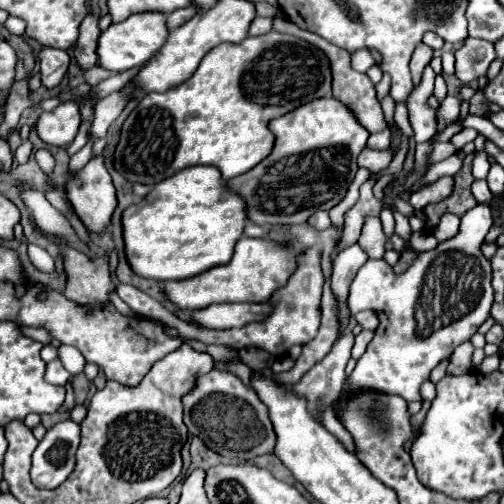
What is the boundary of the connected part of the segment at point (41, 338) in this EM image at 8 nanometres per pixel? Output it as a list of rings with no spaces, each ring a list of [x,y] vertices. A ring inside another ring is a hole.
[[[22,327],[22,333],[31,339],[46,345],[51,341],[50,334],[44,328]]]

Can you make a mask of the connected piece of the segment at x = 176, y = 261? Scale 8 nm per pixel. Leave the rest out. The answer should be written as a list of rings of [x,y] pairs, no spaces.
[[[186,167],[152,187],[142,203],[130,205],[124,211],[122,225],[128,263],[136,275],[148,279],[170,281],[194,277],[232,259],[234,245],[244,235],[246,223],[246,203],[220,177],[218,167]]]

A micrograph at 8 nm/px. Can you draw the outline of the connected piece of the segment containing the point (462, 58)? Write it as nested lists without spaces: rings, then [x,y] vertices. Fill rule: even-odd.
[[[468,37],[454,55],[456,55],[456,77],[462,83],[470,83],[486,75],[490,63],[496,59],[494,45],[490,41],[472,37]]]

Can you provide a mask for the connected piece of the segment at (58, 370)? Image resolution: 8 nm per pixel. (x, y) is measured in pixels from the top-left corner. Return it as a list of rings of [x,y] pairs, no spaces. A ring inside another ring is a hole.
[[[56,359],[56,361],[50,361],[48,363],[48,369],[46,369],[46,381],[52,383],[52,385],[66,385],[70,379],[70,373],[62,367],[62,363]]]

